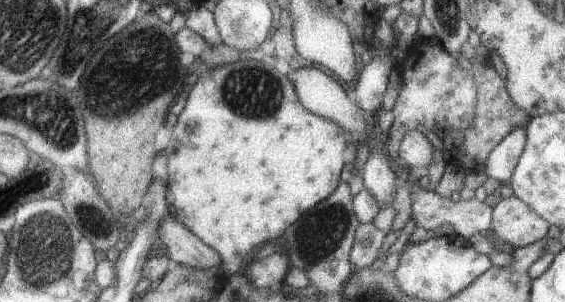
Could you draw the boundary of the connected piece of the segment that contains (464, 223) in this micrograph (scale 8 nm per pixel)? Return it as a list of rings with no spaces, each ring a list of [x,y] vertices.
[[[418,180],[413,183],[410,191],[411,214],[413,220],[424,230],[435,230],[444,222],[451,224],[456,235],[468,239],[476,233],[485,233],[491,230],[491,208],[483,202],[474,199],[460,199],[452,201],[450,198],[442,198],[434,190],[423,188]]]

